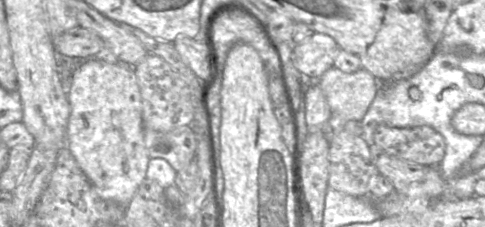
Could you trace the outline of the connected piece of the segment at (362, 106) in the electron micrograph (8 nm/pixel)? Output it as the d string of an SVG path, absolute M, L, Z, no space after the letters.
M335 67L318 80L331 113L344 120L361 122L379 89L376 78L364 69L344 73Z

